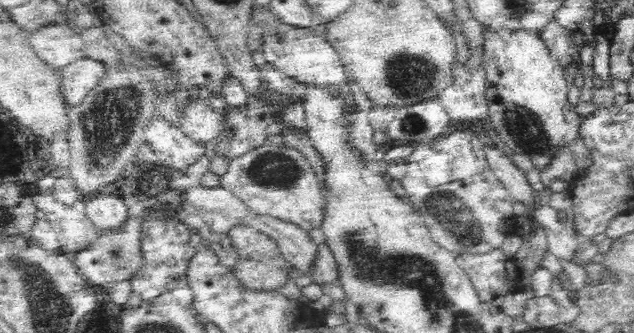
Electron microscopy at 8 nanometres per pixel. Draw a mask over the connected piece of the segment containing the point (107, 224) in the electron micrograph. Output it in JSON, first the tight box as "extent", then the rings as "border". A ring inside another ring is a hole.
{"extent":[84,195,129,233],"border":[[[101,195],[91,199],[84,205],[84,213],[92,220],[101,233],[120,231],[129,220],[129,209],[121,197]]]}

